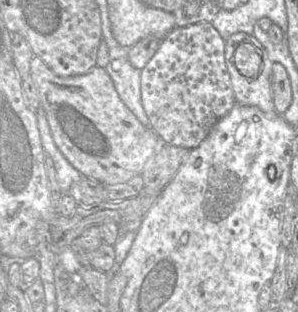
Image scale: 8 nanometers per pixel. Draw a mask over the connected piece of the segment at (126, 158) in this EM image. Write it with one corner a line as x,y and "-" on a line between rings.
37,56
30,67
54,142
82,176
111,185
142,174
161,140
127,108
105,68
95,66
83,75
60,77

